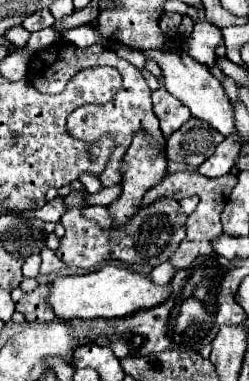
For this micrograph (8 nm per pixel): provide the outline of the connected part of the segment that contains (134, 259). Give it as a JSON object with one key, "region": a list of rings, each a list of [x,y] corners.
{"region":[[[71,191],[65,197],[65,213],[61,217],[61,225],[65,227],[65,235],[61,237],[61,245],[55,251],[55,255],[67,265],[67,267],[83,267],[91,269],[101,261],[117,259],[127,265],[141,265],[141,267],[157,267],[163,261],[171,259],[173,251],[179,247],[179,243],[185,239],[185,219],[179,201],[175,199],[157,199],[155,203],[147,205],[145,209],[137,211],[129,223],[101,229],[95,221],[85,219],[85,191]]]}

